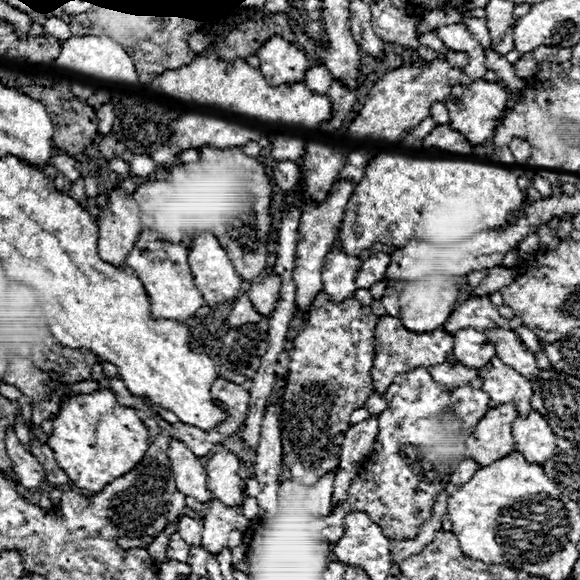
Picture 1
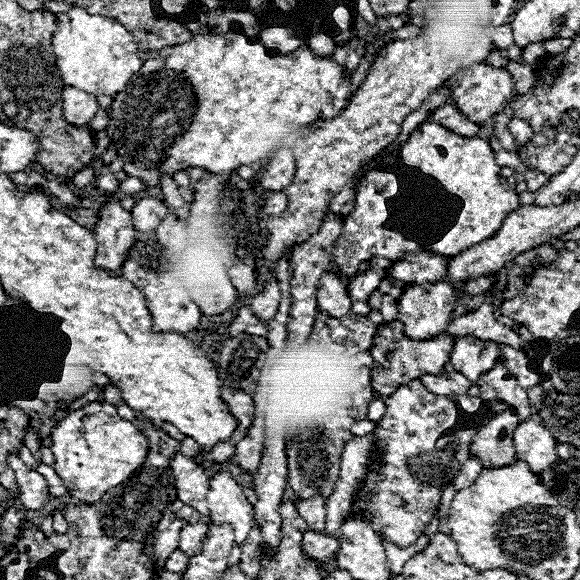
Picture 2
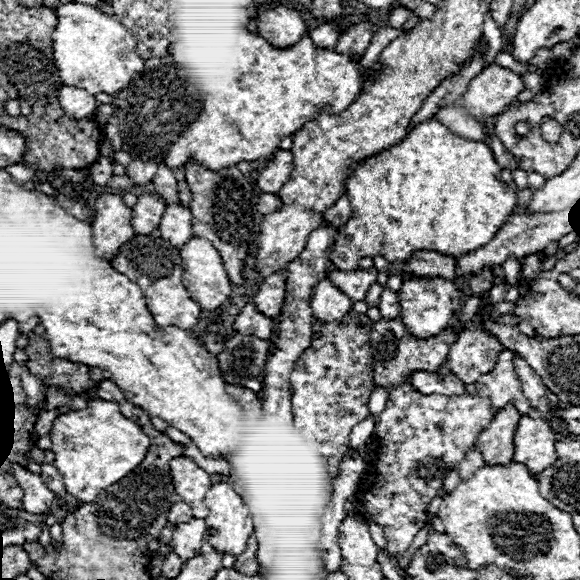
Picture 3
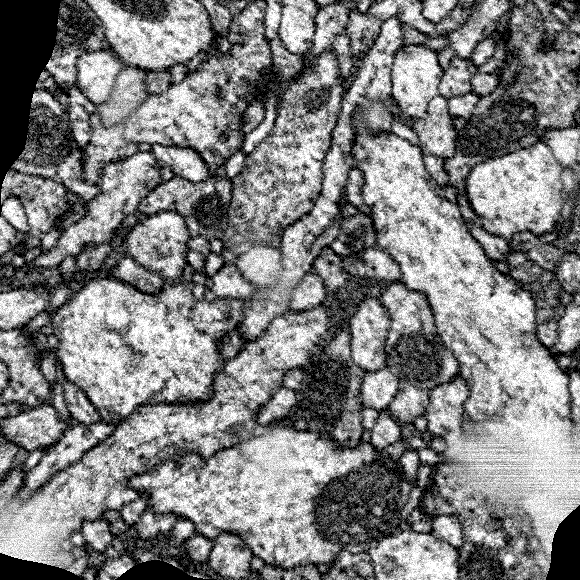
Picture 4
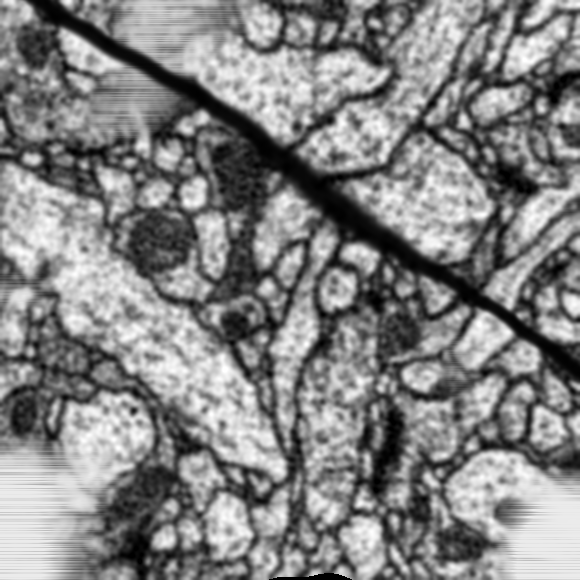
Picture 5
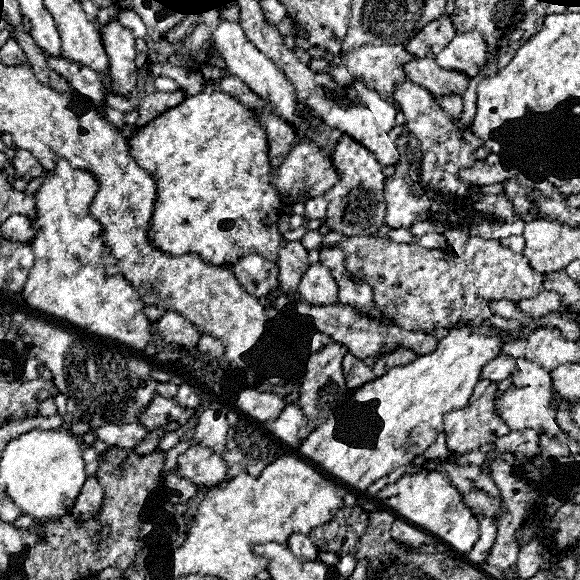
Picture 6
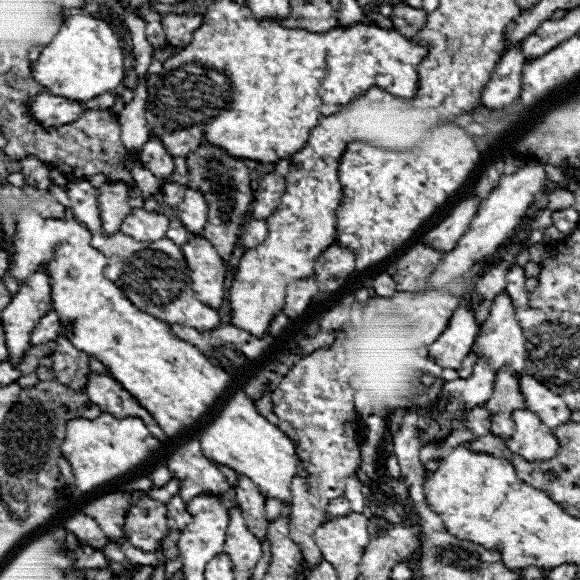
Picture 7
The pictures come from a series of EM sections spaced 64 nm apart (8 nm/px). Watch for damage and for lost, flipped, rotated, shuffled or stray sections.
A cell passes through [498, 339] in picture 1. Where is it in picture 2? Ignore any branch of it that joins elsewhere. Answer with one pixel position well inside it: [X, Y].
[518, 365]

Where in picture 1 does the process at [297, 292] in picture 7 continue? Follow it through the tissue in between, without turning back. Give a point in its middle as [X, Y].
[264, 297]

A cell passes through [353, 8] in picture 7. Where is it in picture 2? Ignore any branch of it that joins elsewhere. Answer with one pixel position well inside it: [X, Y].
[323, 45]

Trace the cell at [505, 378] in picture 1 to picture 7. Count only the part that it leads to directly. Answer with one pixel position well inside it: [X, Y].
[502, 340]

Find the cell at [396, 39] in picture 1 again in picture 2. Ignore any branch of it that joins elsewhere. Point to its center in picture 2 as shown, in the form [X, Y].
[385, 0]

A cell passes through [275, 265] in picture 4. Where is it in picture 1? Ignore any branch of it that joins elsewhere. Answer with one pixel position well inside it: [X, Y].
[340, 273]

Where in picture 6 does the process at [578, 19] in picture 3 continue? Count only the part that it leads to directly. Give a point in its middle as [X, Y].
[81, 42]

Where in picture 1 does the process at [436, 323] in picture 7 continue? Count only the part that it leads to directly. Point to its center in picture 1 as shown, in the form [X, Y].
[398, 351]

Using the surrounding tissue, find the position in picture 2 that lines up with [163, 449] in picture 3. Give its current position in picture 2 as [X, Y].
[165, 450]

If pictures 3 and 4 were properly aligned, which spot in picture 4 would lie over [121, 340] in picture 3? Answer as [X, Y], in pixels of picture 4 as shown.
[466, 288]

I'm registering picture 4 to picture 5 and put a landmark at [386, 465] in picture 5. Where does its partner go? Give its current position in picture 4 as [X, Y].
[256, 86]

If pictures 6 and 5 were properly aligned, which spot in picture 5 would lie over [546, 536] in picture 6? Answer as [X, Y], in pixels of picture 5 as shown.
[100, 562]

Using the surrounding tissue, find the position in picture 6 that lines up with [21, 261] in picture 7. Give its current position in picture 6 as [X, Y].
[233, 563]

